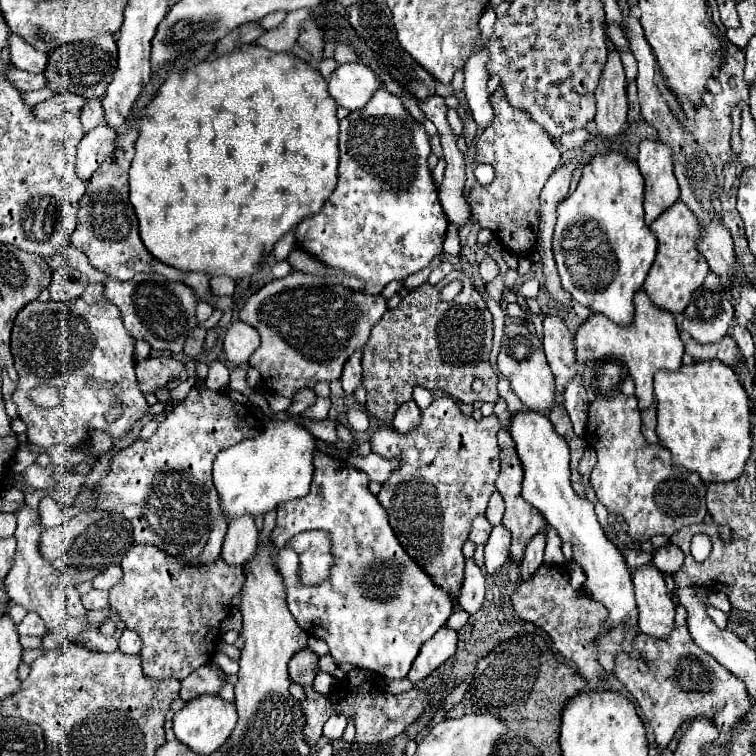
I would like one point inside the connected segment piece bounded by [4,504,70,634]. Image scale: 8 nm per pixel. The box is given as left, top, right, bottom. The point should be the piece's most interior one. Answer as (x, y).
(33, 583)

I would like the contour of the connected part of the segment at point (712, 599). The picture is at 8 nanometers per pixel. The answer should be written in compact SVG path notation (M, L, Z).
M710 592L708 598L706 598L706 602L710 606L714 606L714 608L720 608L724 612L730 612L730 602L728 602L728 596L724 592Z

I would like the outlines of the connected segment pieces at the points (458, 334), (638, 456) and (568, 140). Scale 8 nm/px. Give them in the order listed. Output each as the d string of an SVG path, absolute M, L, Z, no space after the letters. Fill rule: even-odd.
M462 270L450 272L446 282L456 278L462 282L462 290L452 302L440 300L440 286L424 282L372 328L370 340L362 350L362 384L368 394L366 410L386 426L392 426L398 406L412 400L416 386L444 390L464 404L474 404L476 400L494 404L500 398L496 390L498 376L488 362L492 350L492 314Z
M614 392L608 398L594 398L590 402L590 424L586 426L586 440L592 442L592 448L598 454L598 464L592 470L592 488L598 500L608 508L608 512L620 514L628 522L628 534L638 542L644 542L656 534L672 536L676 530L700 524L706 516L706 486L696 472L684 470L670 462L670 452L660 444L648 444L640 432L640 408L634 396Z
M580 128L580 130L572 130L568 134L562 134L560 136L560 144L568 150L576 150L576 148L582 148L584 142L588 140L588 130L586 128Z

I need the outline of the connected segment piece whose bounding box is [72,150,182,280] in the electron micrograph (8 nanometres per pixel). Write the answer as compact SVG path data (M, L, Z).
M114 150L114 160L108 158L92 174L86 186L86 194L80 200L78 226L72 234L72 244L88 256L94 268L108 274L110 278L130 280L138 272L154 272L154 274L166 276L168 280L180 280L182 272L178 268L172 268L156 260L140 240L138 220L128 200L128 168L130 168L130 162L126 160L124 152Z

